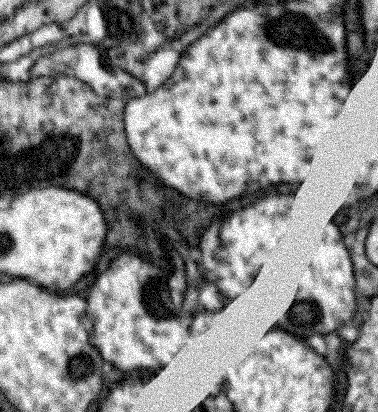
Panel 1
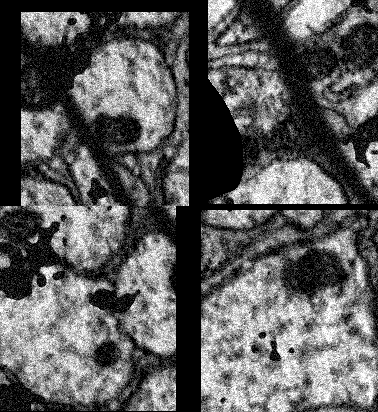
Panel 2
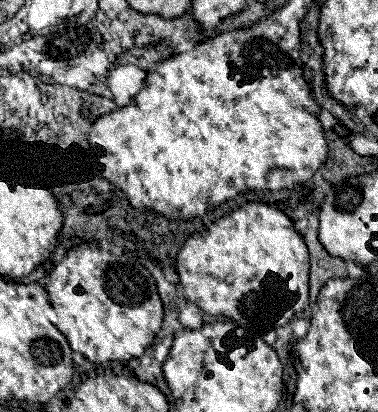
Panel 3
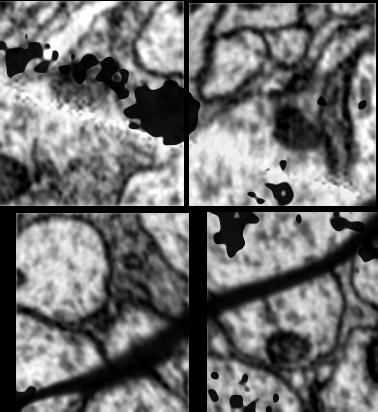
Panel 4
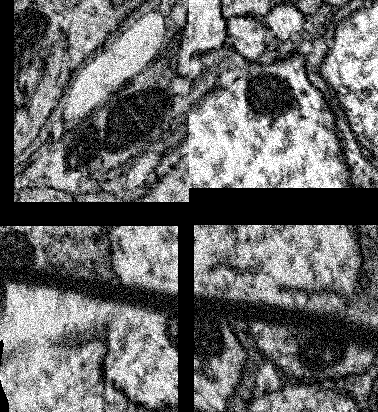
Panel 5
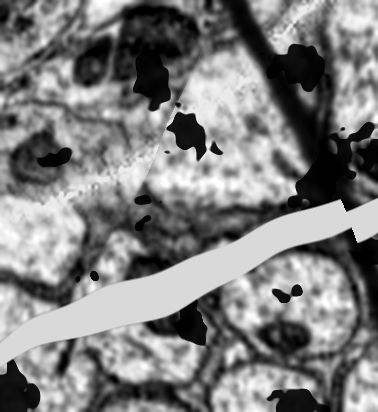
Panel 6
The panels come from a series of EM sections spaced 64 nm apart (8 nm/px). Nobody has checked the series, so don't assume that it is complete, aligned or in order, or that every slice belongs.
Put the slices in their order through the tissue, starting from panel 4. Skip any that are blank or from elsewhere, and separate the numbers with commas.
4, 3, 1, 2, 5, 6

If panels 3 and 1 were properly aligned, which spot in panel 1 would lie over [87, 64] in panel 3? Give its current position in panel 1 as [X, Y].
[128, 47]

